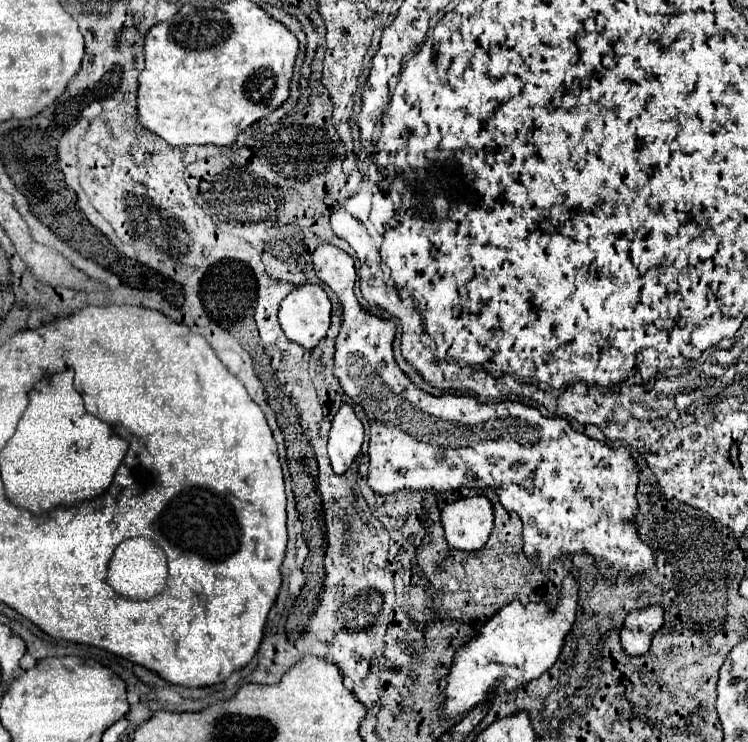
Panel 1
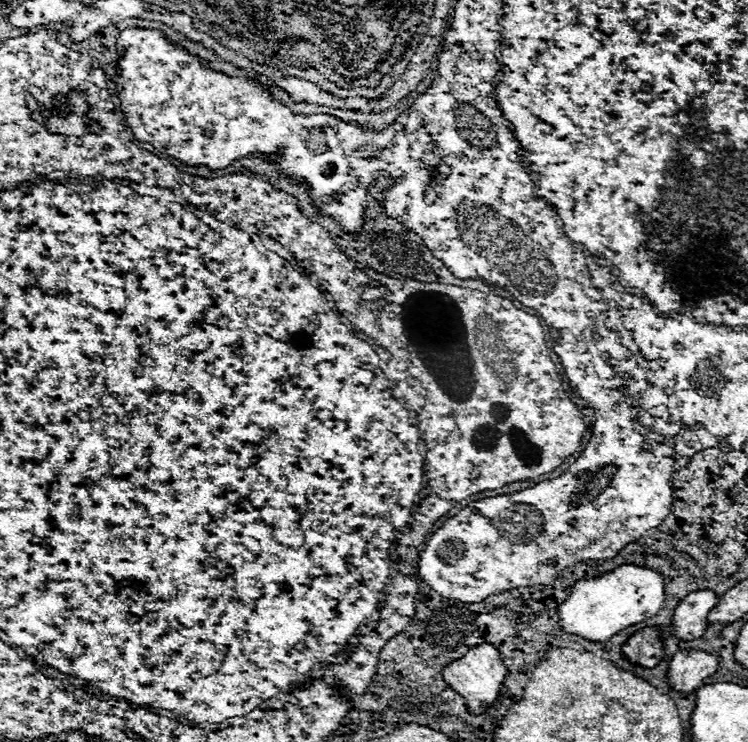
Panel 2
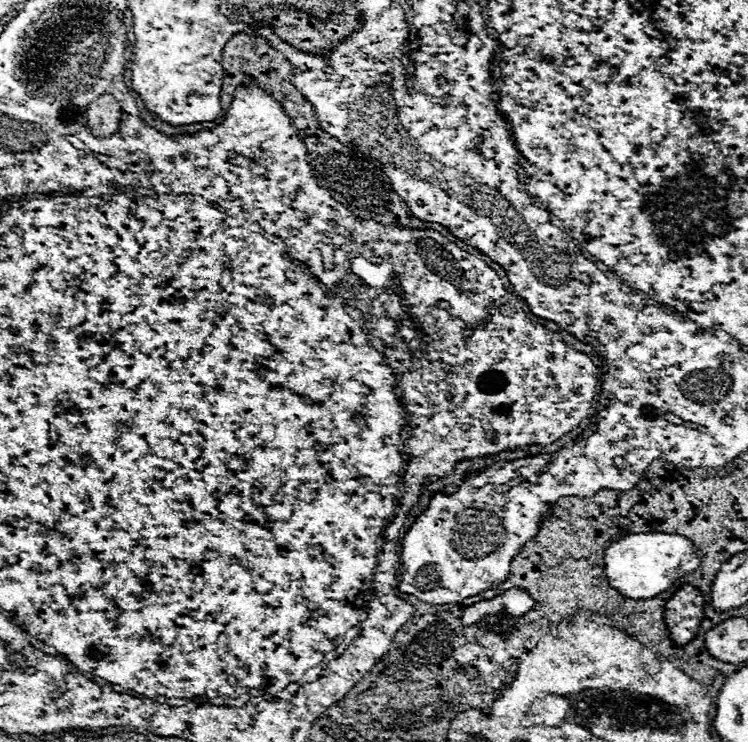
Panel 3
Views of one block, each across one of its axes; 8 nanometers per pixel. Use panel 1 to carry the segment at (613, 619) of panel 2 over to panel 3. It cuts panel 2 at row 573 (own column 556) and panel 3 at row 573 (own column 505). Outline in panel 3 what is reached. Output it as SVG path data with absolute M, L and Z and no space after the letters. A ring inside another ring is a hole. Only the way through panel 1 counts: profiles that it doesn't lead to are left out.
M648 530L612 540L606 548L604 564L610 584L622 596L634 600L646 600L670 590L678 578L696 570L700 566L700 556L696 546L688 538L680 534L664 534Z

